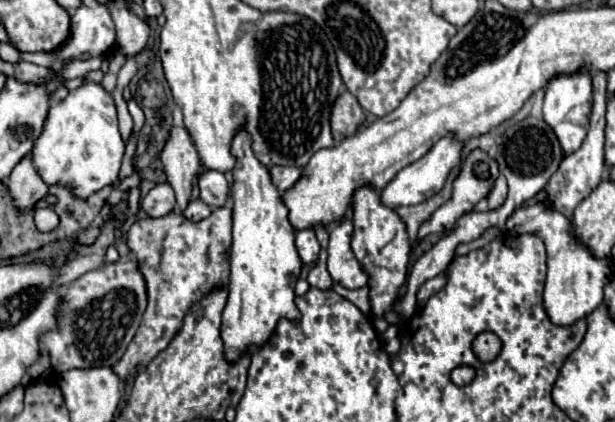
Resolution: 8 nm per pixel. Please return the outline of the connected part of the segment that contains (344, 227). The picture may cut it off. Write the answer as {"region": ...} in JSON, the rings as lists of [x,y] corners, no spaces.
{"region":[[[342,220],[330,234],[328,244],[328,272],[334,282],[342,284],[344,288],[362,288],[368,284],[368,272],[356,260],[352,248],[352,222]]]}

